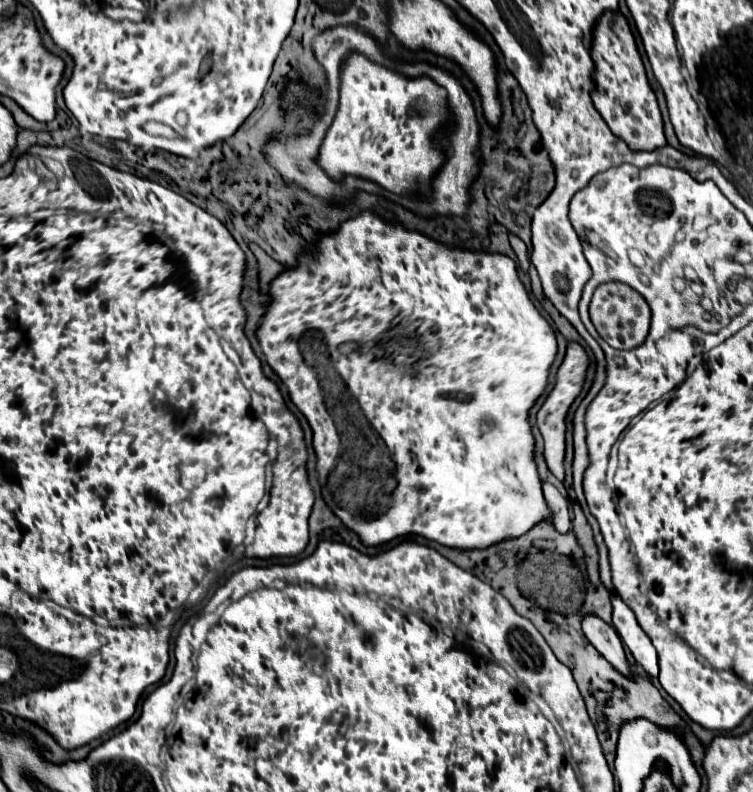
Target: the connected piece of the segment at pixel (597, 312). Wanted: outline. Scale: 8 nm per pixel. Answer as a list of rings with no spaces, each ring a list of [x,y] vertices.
[[[623,283],[599,285],[589,303],[589,315],[597,333],[615,349],[633,349],[641,345],[649,333],[649,305],[641,295]]]

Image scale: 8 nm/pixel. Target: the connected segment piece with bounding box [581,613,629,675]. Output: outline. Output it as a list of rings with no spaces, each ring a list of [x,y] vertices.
[[[593,613],[583,615],[581,627],[583,627],[585,637],[593,643],[593,647],[595,647],[617,671],[621,671],[623,675],[629,675],[629,665],[627,665],[625,651],[623,651],[623,643],[621,643],[621,639],[619,639],[617,631],[615,631],[611,625],[607,625],[603,619],[599,619],[597,615],[593,615]]]

